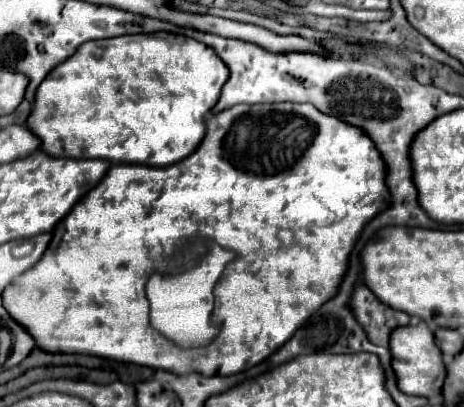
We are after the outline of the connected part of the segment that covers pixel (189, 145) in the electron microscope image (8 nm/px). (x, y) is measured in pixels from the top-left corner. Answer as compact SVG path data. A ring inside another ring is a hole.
M139 33L81 43L71 59L59 63L37 87L27 127L51 157L103 159L111 163L139 163L167 167L185 159L205 131L205 115L219 101L229 69L215 51L181 33Z

